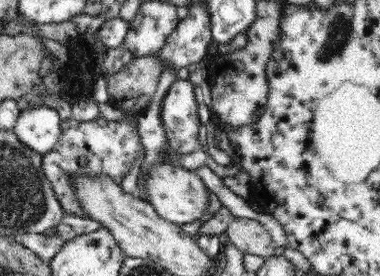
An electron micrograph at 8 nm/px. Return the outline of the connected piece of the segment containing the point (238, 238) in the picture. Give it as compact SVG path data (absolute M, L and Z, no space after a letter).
M235 218L226 230L229 242L231 242L243 254L249 253L251 257L259 257L262 260L271 257L275 253L276 244L270 237L265 227L260 222L248 218Z

